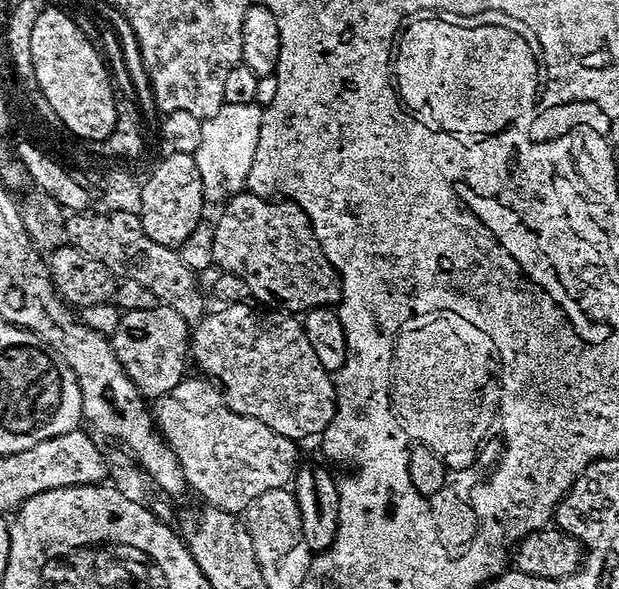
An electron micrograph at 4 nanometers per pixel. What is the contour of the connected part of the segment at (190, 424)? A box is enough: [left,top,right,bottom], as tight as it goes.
[154,378,298,514]

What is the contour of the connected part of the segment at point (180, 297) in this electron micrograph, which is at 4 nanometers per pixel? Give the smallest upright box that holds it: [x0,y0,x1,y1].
[66,210,206,322]

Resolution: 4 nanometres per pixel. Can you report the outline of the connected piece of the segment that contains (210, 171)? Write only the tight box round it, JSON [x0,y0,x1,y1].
[193,101,264,203]

